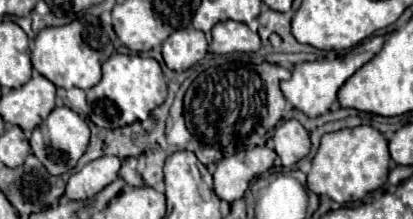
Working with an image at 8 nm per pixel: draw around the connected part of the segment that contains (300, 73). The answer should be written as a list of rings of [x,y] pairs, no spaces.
[[[372,36],[368,40],[364,40],[362,44],[358,44],[356,48],[352,48],[348,54],[344,54],[342,58],[336,60],[324,60],[324,62],[300,62],[294,66],[292,70],[292,78],[286,82],[280,82],[280,90],[286,96],[288,102],[292,102],[294,108],[298,108],[300,112],[304,112],[310,118],[316,118],[324,112],[330,110],[330,106],[336,102],[336,92],[338,88],[360,68],[364,66],[376,52],[380,52],[384,44],[384,36]]]

